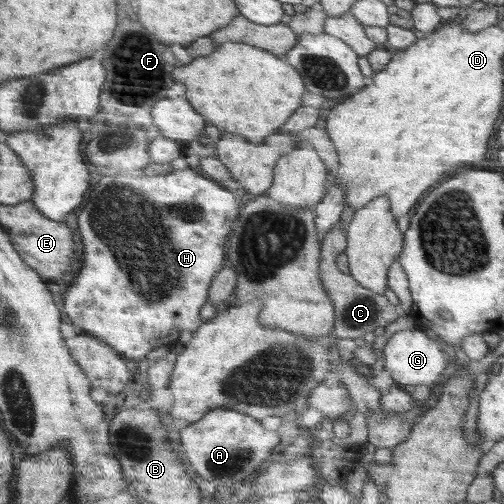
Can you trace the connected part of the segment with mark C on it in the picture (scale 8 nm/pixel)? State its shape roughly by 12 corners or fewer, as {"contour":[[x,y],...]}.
{"contour":[[348,225],[321,244],[321,281],[336,337],[371,338],[401,315],[385,294],[340,272]]}

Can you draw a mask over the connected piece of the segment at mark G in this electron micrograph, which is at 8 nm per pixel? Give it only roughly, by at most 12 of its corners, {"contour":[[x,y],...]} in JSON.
{"contour":[[419,327],[382,340],[397,384],[437,384],[450,362]]}

